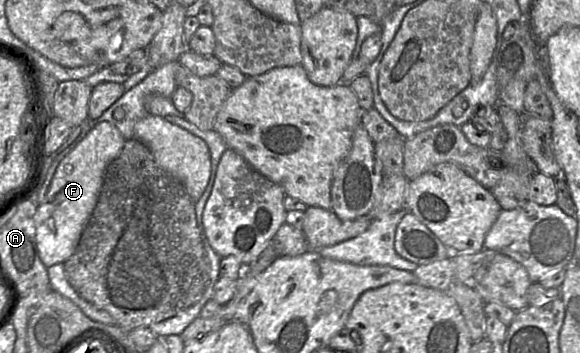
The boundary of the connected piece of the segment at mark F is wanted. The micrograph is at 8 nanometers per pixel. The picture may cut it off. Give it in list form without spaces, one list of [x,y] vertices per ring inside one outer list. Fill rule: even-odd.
[[[109,122],[86,127],[73,142],[73,149],[60,161],[43,202],[34,215],[36,244],[46,268],[64,263],[75,251],[97,204],[108,165],[120,154],[125,138]]]

